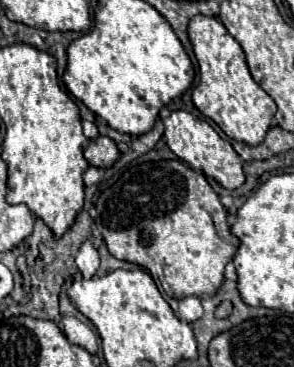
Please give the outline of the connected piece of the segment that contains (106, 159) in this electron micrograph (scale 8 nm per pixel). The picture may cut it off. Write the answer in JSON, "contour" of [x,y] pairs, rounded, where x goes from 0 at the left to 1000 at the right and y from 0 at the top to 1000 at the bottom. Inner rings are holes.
{"contour":[[[330,371],[289,403],[296,441],[310,452],[330,452],[330,458],[371,458],[405,431],[405,420],[412,414],[405,414],[398,392],[378,376],[364,376],[364,371]]]}

